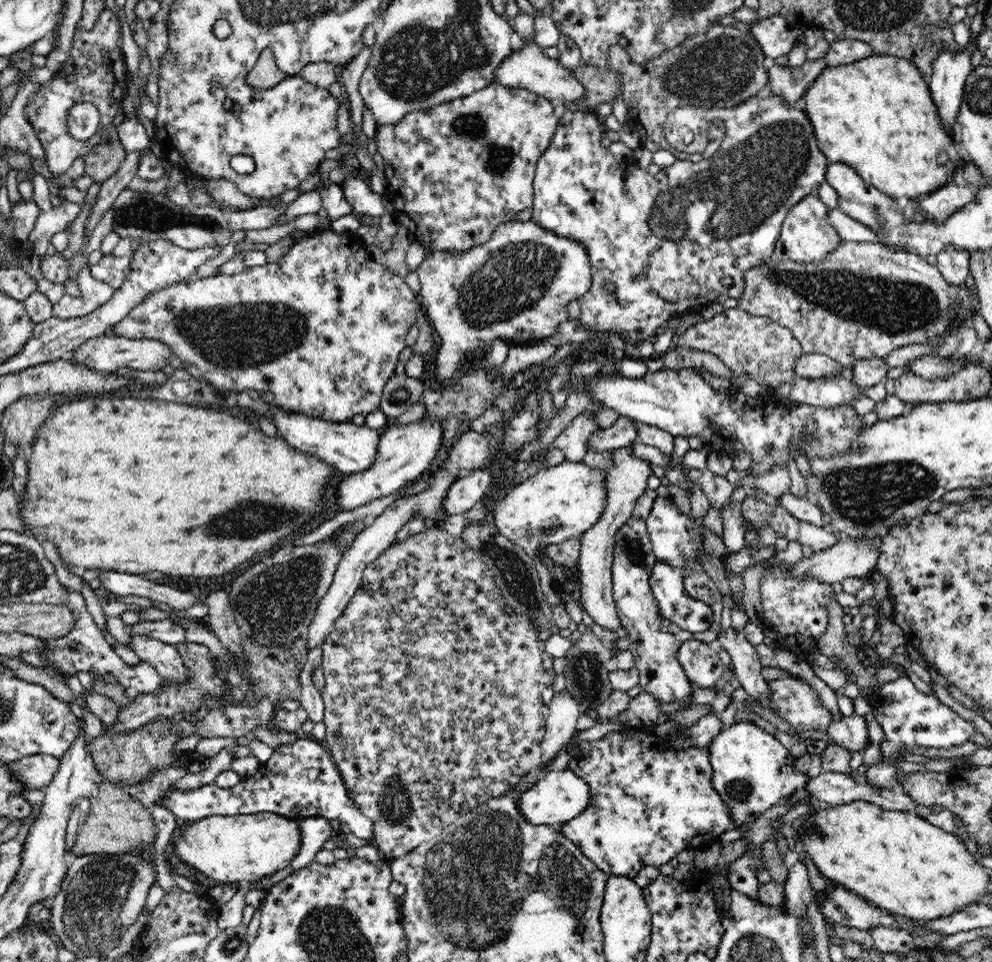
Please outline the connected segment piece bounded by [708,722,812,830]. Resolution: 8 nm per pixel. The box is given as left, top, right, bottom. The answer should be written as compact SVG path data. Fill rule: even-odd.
M752 722L735 723L722 728L717 735L708 746L713 772L711 783L732 813L732 820L736 821L738 830L750 829L781 798L787 798L796 790L805 788L805 784L812 778L793 768L797 759L790 755L775 736Z

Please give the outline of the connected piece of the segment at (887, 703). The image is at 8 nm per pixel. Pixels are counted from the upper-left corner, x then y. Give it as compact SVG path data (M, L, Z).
M898 678L894 682L880 685L873 695L875 703L872 706L874 720L884 731L884 740L880 744L880 750L884 755L882 762L867 768L865 775L870 786L880 790L901 789L906 782L908 773L904 773L898 763L904 761L905 751L919 746L920 748L948 749L970 742L972 734L976 732L976 726L970 720L960 718L950 706L942 704L932 694L925 694L916 689L910 678Z

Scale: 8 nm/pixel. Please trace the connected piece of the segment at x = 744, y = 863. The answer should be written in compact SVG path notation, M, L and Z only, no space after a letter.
M756 848L728 864L726 880L732 889L745 894L752 901L761 903L759 902L760 882L757 879L757 874L760 869L764 868L762 855Z

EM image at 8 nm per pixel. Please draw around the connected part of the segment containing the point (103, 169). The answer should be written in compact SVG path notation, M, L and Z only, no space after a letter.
M109 123L99 144L95 144L85 156L85 172L92 176L93 182L104 182L122 164L127 153L120 143L117 126Z

